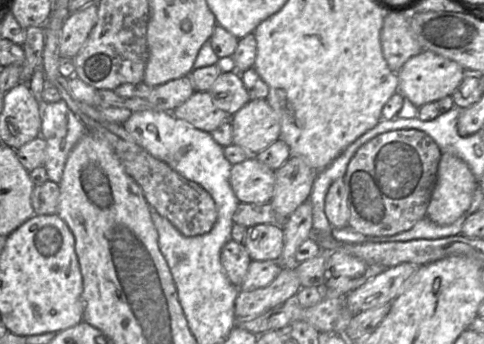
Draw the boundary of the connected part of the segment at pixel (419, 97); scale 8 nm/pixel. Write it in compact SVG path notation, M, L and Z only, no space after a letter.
M423 50L397 72L398 91L416 107L451 96L463 78L464 68L432 51Z

